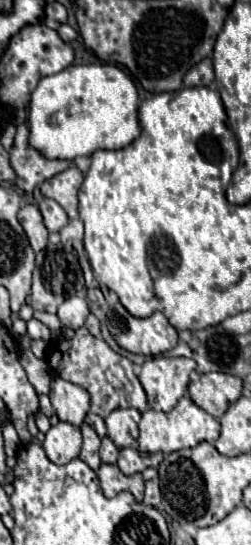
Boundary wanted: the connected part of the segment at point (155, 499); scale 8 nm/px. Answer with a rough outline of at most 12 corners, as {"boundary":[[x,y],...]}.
{"boundary":[[156,480],[145,483],[145,505],[157,507],[163,500]]}

